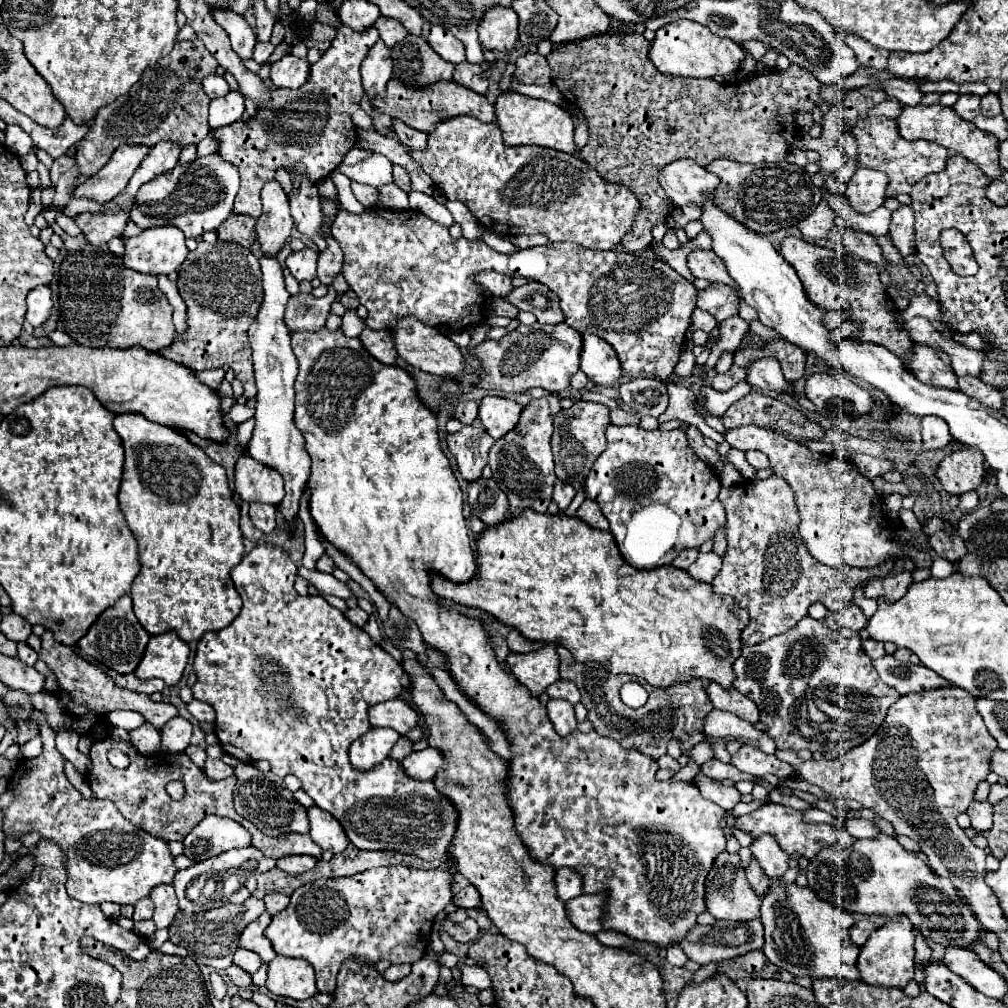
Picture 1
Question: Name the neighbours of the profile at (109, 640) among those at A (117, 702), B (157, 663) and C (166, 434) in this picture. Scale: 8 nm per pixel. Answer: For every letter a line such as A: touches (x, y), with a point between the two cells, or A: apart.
A: touches (78, 651)
B: touches (142, 654)
C: touches (136, 617)

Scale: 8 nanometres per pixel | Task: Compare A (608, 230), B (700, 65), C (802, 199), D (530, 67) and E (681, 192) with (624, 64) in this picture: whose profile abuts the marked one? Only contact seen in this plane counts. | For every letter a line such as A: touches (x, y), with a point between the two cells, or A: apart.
A: touches (617, 184)
B: touches (671, 73)
C: touches (744, 162)
D: touches (549, 69)
E: touches (669, 163)

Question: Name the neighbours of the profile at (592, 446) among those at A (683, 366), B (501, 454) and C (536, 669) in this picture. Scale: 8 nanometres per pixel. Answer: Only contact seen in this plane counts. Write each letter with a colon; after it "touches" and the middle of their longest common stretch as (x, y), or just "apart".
A: apart
B: touches (551, 445)
C: apart

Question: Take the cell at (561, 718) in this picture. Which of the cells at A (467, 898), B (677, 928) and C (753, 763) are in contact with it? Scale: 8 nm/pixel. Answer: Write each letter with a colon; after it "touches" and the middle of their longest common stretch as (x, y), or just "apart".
A: apart
B: touches (554, 726)
C: apart

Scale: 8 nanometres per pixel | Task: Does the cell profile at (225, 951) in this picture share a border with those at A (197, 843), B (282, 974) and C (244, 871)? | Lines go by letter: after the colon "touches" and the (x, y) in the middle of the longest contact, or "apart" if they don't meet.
A: apart
B: apart
C: touches (216, 907)

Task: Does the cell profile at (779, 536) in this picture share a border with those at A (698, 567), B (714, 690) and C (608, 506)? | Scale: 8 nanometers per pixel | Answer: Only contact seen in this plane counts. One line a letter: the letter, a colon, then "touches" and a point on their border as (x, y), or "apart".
A: touches (719, 571)
B: apart
C: touches (723, 506)

